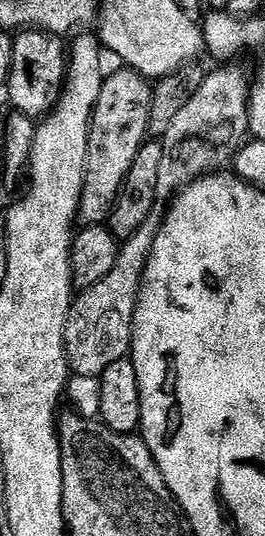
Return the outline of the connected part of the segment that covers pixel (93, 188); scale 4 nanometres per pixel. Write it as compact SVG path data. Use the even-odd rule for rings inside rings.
M122 67L122 70L119 73L114 73L105 78L102 82L102 93L98 97L98 102L94 104L94 115L90 119L90 154L86 160L86 182L82 188L82 202L78 205L78 216L81 218L86 225L97 225L99 223L105 222L111 214L111 210L115 206L115 201L118 200L119 193L122 190L122 186L125 183L125 179L129 174L129 169L132 167L133 163L136 161L137 153L140 151L143 144L148 141L149 134L149 117L150 117L150 108L153 103L153 93L154 85L151 84L147 78L137 74L133 69L129 67Z

